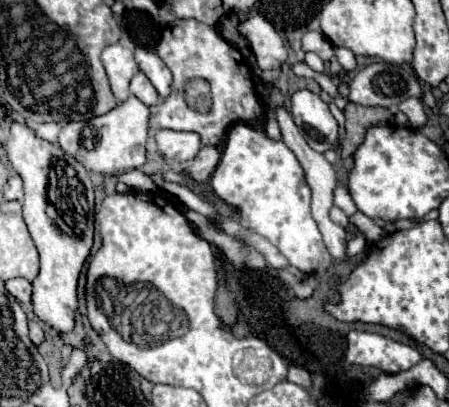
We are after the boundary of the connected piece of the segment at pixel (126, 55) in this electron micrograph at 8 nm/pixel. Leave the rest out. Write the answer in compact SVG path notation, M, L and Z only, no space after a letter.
M116 43L102 51L102 63L106 67L114 97L120 101L128 99L130 79L140 71L138 63L134 61L134 53L130 49L122 47L120 43Z

